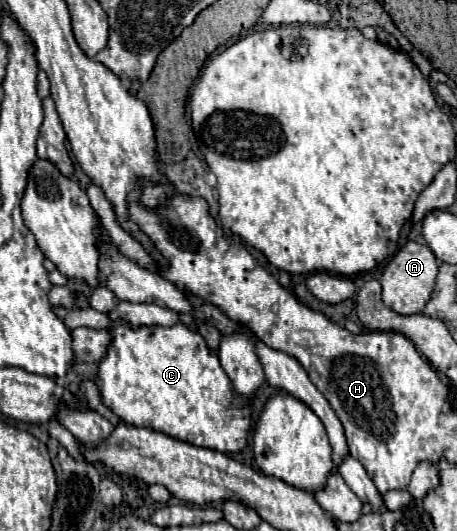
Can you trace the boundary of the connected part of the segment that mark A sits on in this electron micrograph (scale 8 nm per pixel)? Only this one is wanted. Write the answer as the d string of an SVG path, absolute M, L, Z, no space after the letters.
M407 241L397 255L387 263L381 275L381 287L383 287L383 303L393 309L399 315L415 315L421 313L427 305L435 280L437 277L437 259L431 253L427 245L419 245L415 241Z

